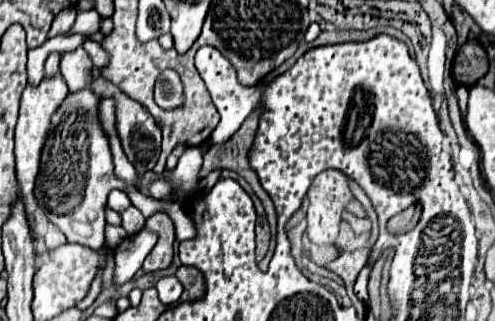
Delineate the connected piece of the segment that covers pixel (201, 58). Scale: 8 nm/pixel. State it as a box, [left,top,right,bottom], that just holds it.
[196,35,460,303]

